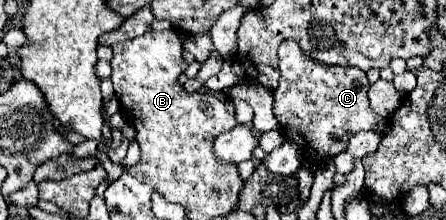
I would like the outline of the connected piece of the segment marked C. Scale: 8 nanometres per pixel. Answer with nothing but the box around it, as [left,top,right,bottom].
[274,40,384,166]

